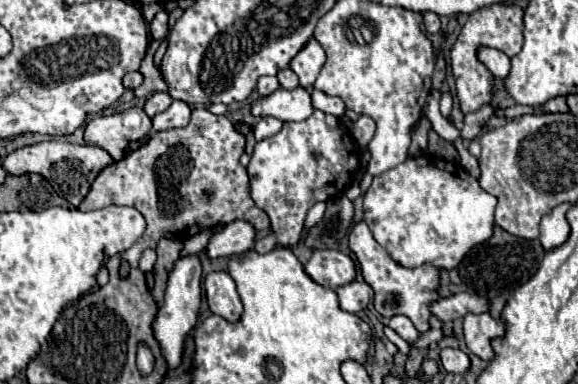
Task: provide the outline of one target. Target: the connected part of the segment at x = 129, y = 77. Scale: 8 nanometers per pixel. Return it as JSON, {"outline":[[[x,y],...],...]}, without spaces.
{"outline":[[[129,71],[129,73],[123,77],[123,87],[125,87],[125,91],[133,91],[133,89],[139,87],[141,83],[143,83],[141,71]]]}

